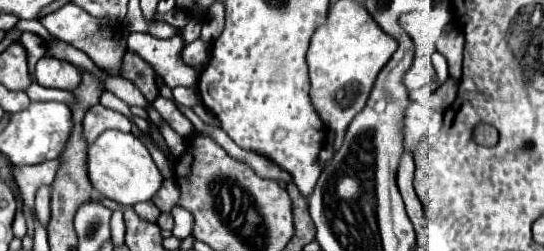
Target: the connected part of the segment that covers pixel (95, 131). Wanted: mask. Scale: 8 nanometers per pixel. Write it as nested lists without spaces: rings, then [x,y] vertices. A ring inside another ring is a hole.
[[[99,103],[89,107],[85,111],[85,117],[83,117],[83,137],[85,137],[85,141],[91,145],[107,129],[117,129],[117,131],[129,133],[131,121],[125,115],[121,115],[119,111],[99,107]]]

